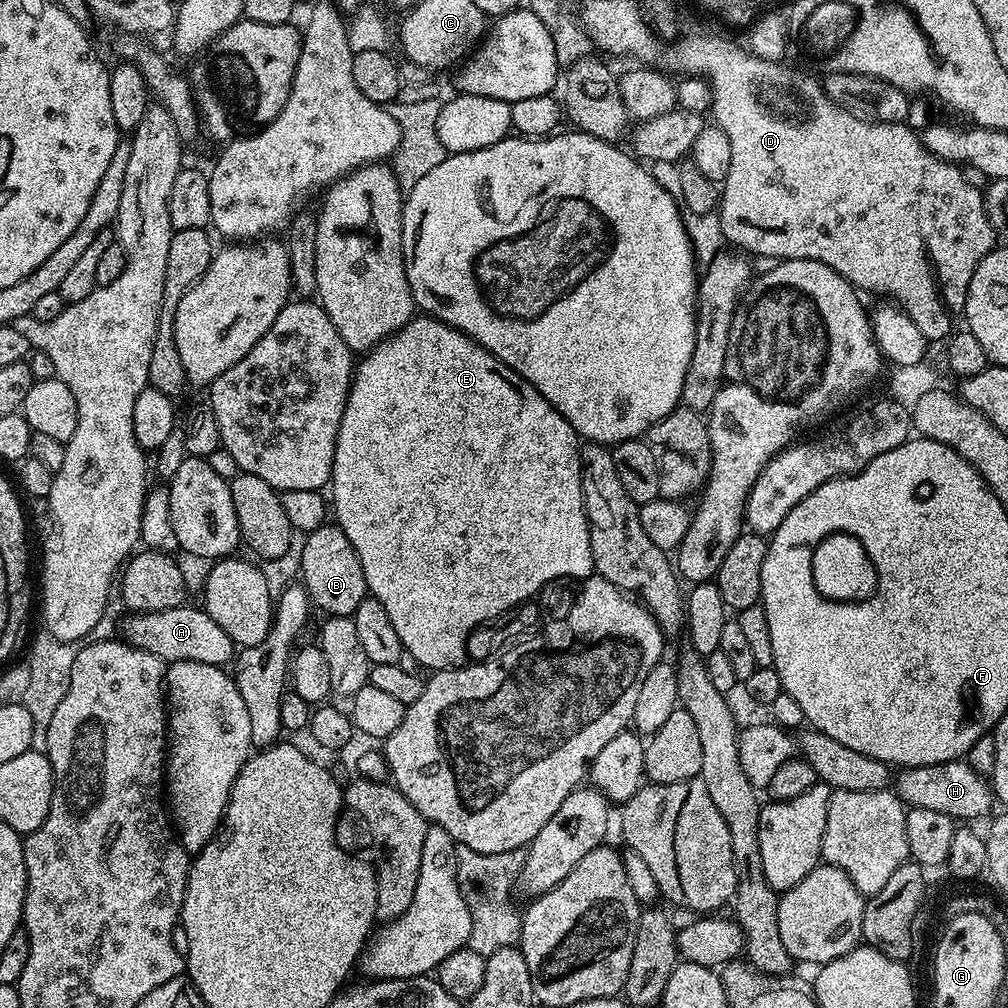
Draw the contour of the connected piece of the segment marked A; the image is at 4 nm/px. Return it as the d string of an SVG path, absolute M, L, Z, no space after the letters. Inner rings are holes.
M181 606L161 612L133 612L125 615L123 639L135 648L154 654L159 660L185 660L199 664L227 665L233 659L234 645L230 634L210 618L203 607ZM233 651L233 652L232 652Z

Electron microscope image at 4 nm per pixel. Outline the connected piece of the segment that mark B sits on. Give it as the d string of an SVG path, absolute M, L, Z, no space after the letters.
M326 522L318 530L307 533L302 551L299 579L308 592L308 599L317 608L320 607L328 616L351 616L358 610L360 603L369 595L366 578L362 574L362 562L358 562L358 554L354 546L350 546L350 538L335 522Z

